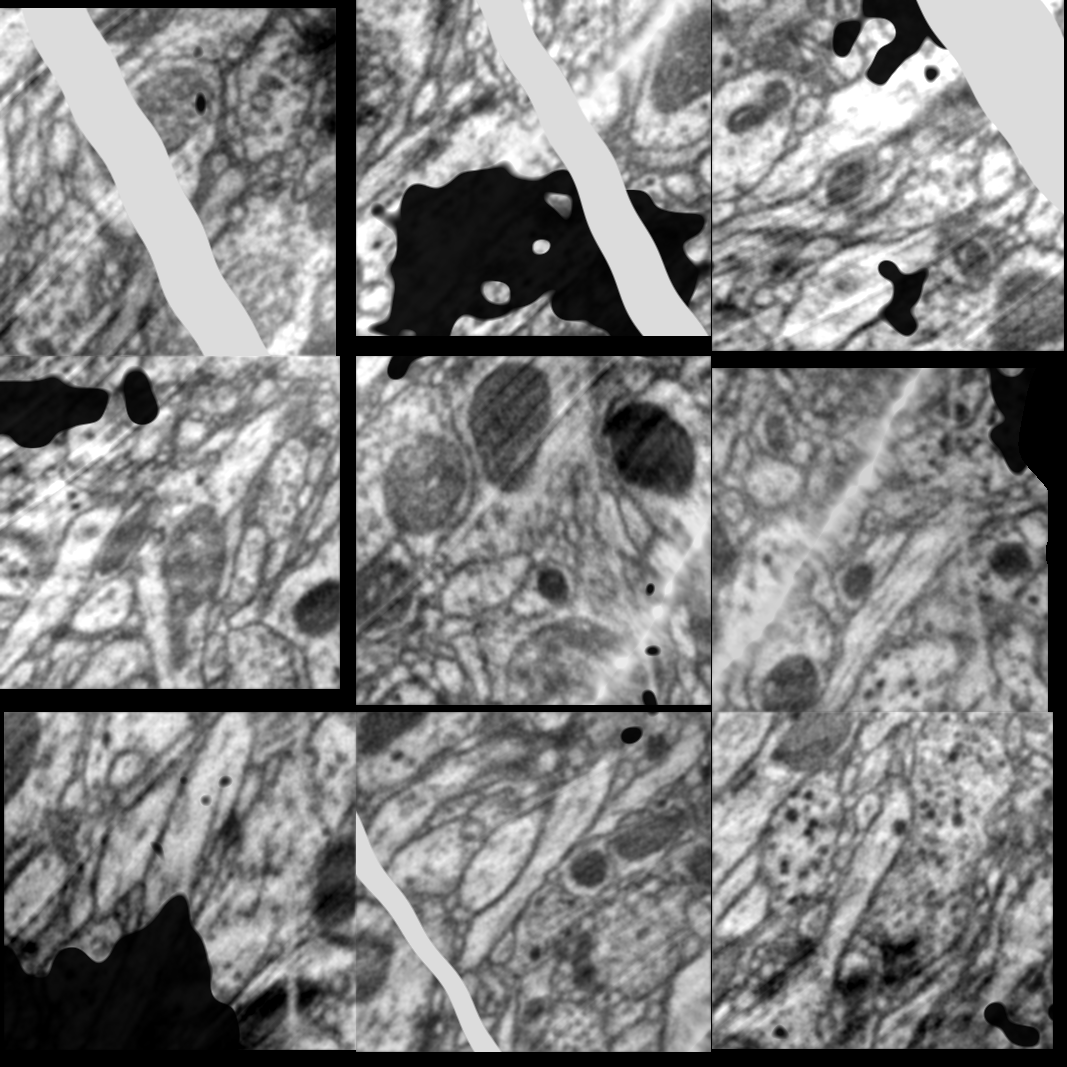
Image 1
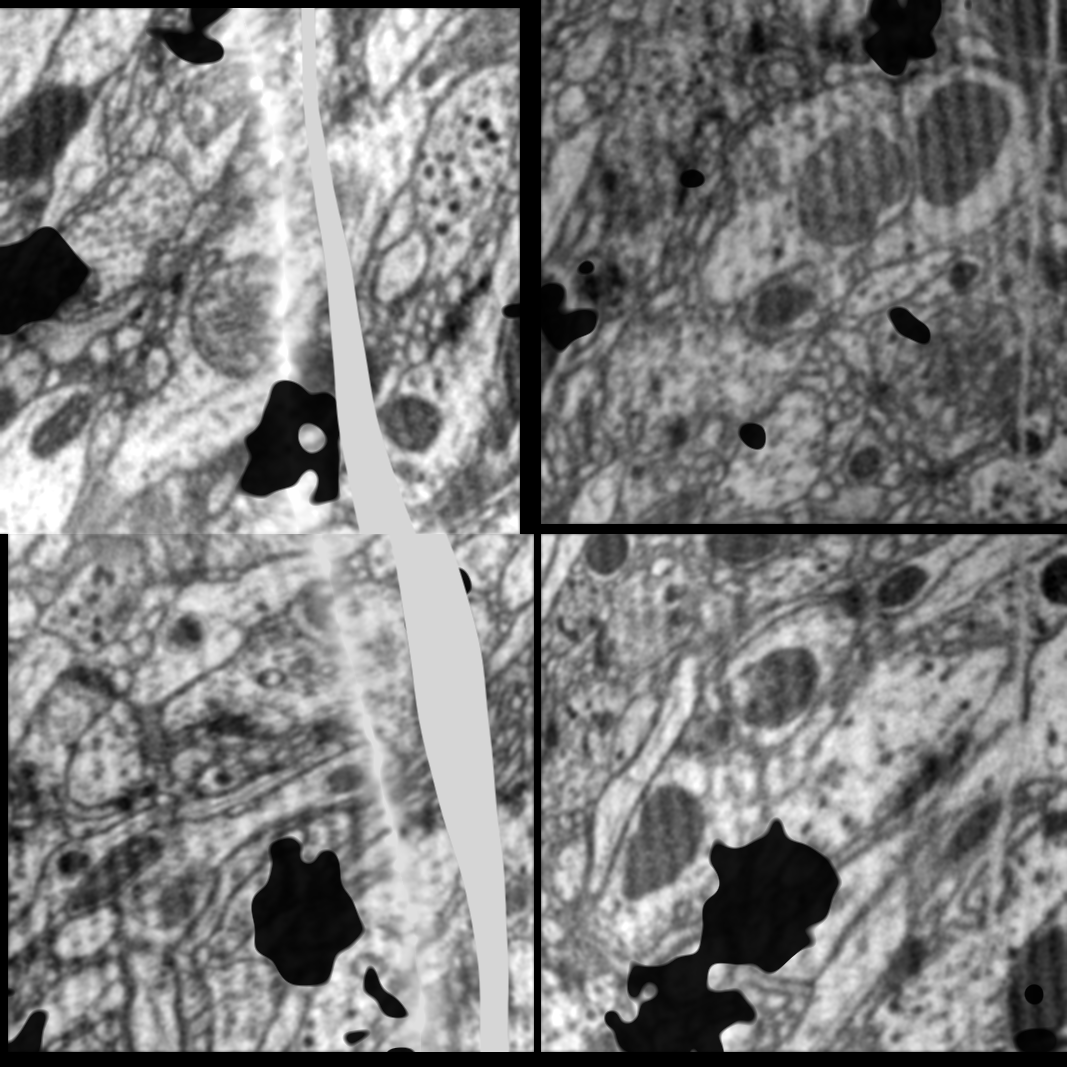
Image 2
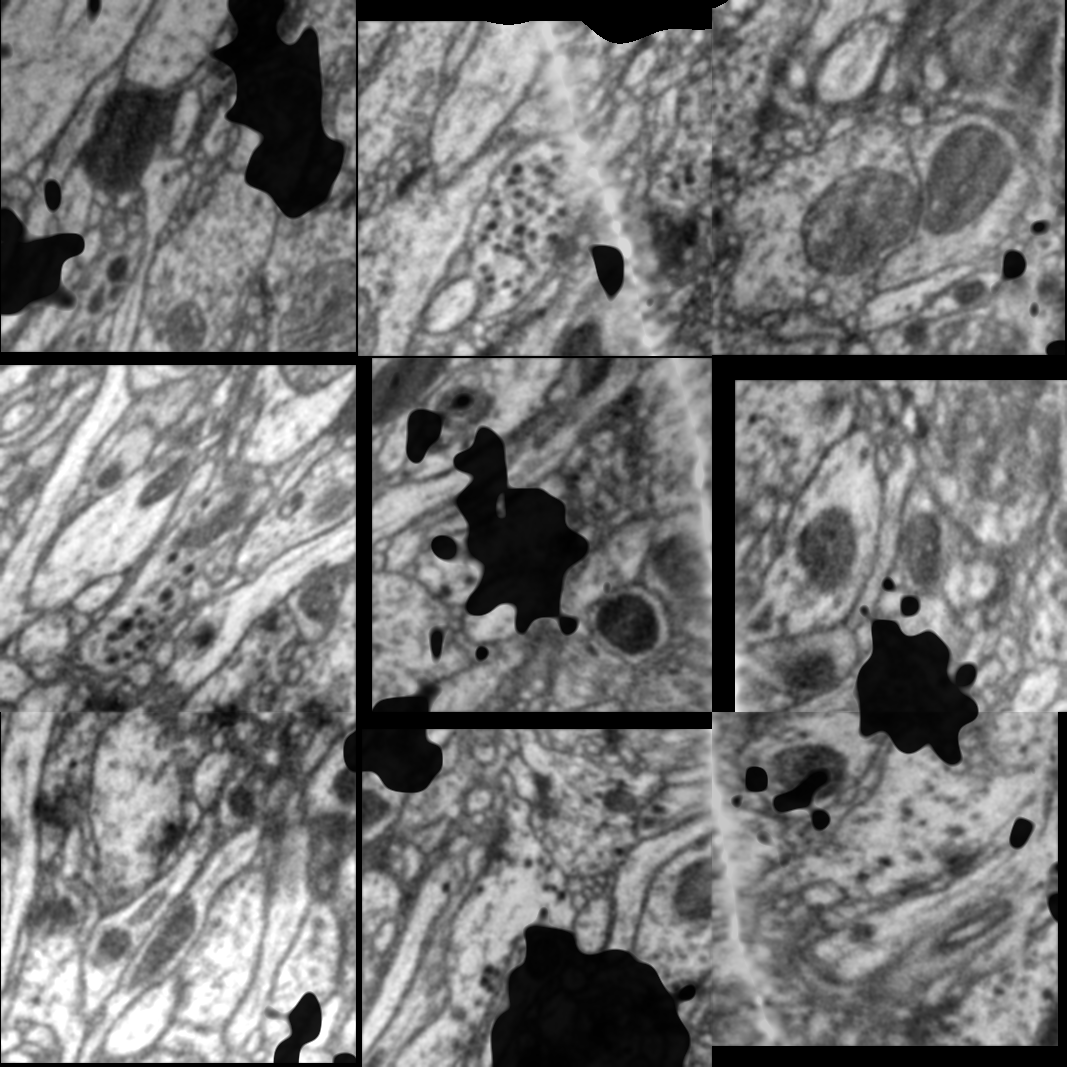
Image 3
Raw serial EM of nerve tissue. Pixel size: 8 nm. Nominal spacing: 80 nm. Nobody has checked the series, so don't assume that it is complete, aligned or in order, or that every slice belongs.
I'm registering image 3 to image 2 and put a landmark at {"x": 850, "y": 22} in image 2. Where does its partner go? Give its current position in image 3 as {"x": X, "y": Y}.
{"x": 853, "y": 76}

